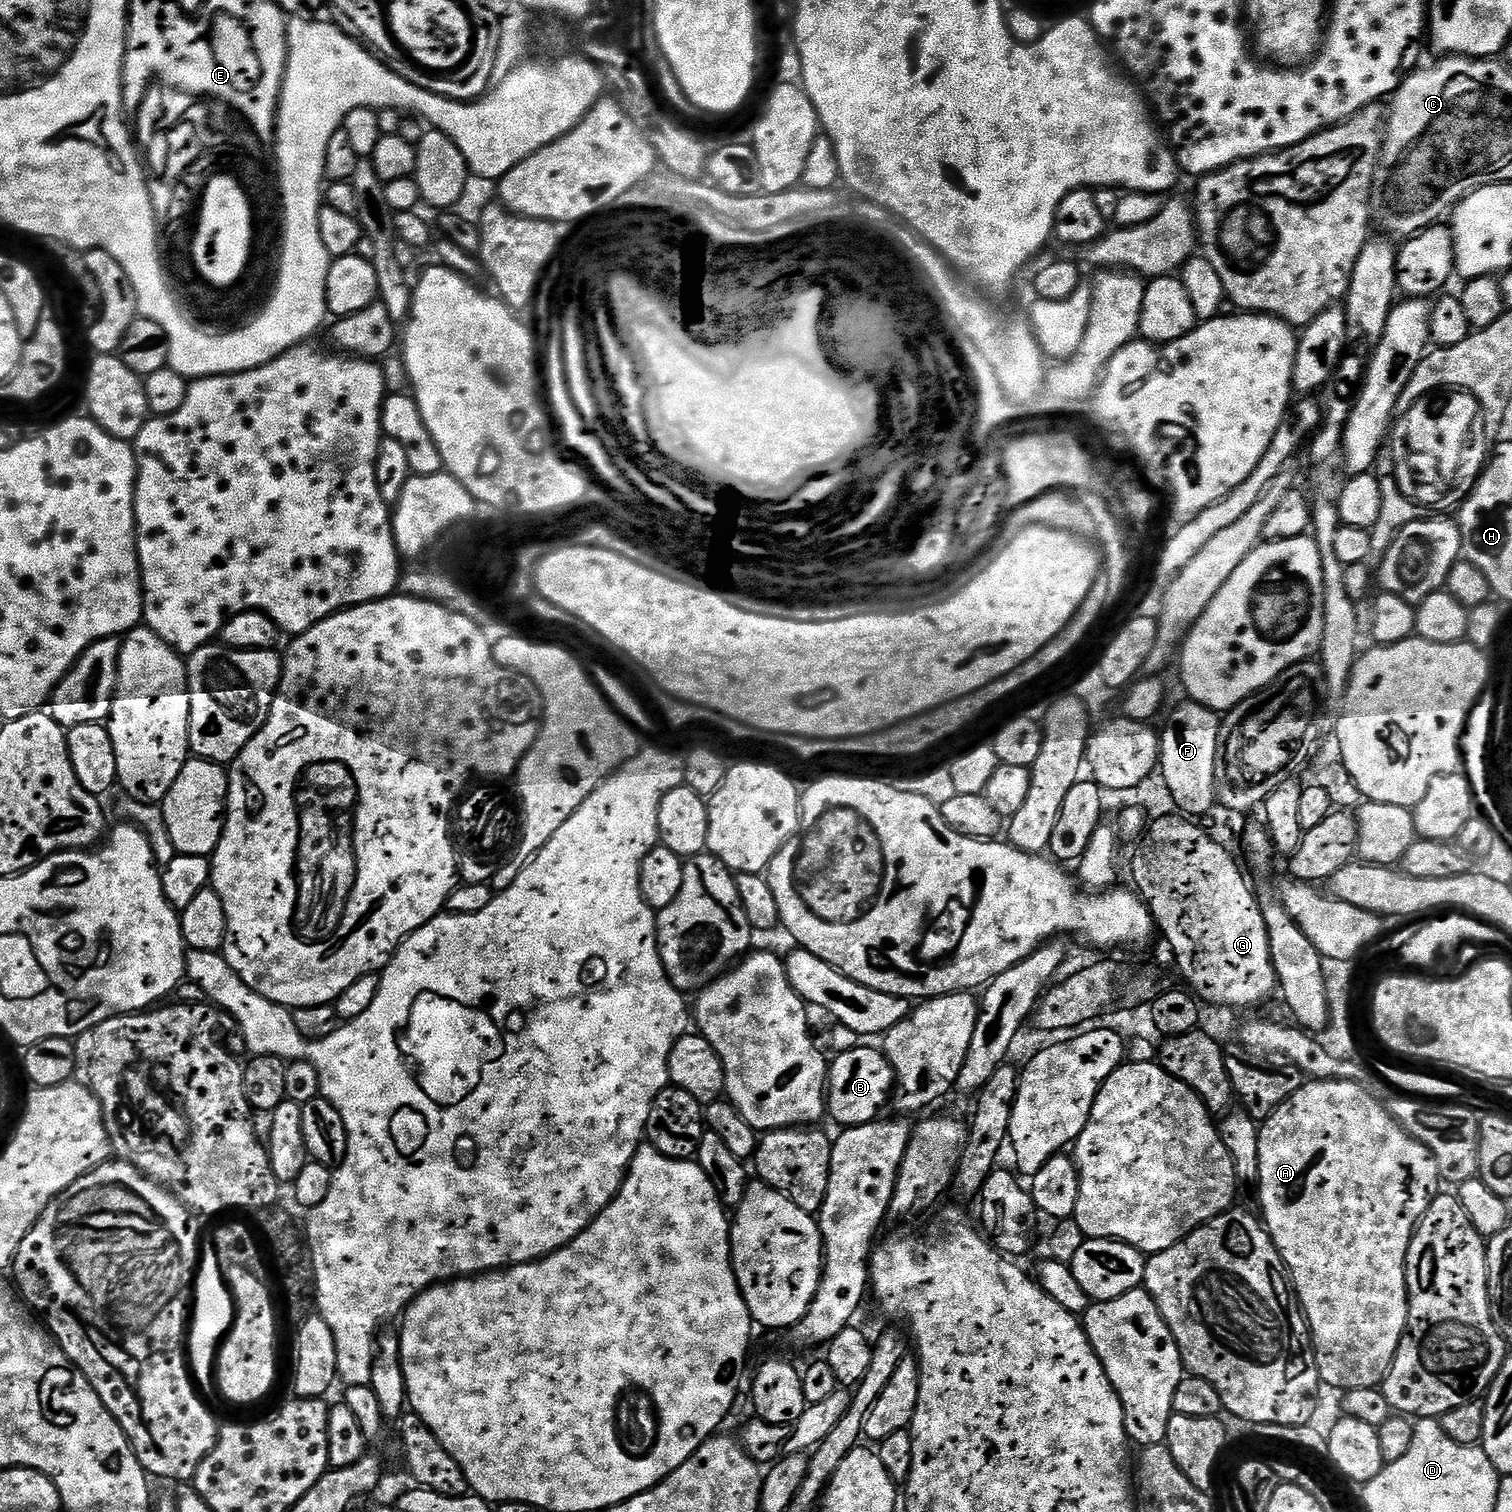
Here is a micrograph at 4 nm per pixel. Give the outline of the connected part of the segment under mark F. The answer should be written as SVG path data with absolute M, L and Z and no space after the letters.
M1183 703L1169 714L1168 721L1164 724L1164 732L1162 728L1159 733L1158 771L1164 776L1177 809L1189 817L1200 818L1196 816L1206 815L1212 807L1215 809L1218 804L1214 770L1220 741L1221 717L1209 708L1202 707L1201 704Z

